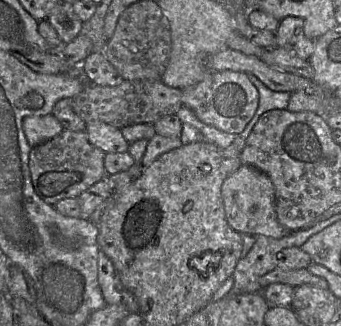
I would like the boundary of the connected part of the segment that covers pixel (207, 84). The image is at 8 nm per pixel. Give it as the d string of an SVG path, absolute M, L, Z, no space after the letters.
M223 70L210 71L199 83L182 90L183 106L190 108L197 118L219 130L238 135L253 118L259 93L245 72Z

